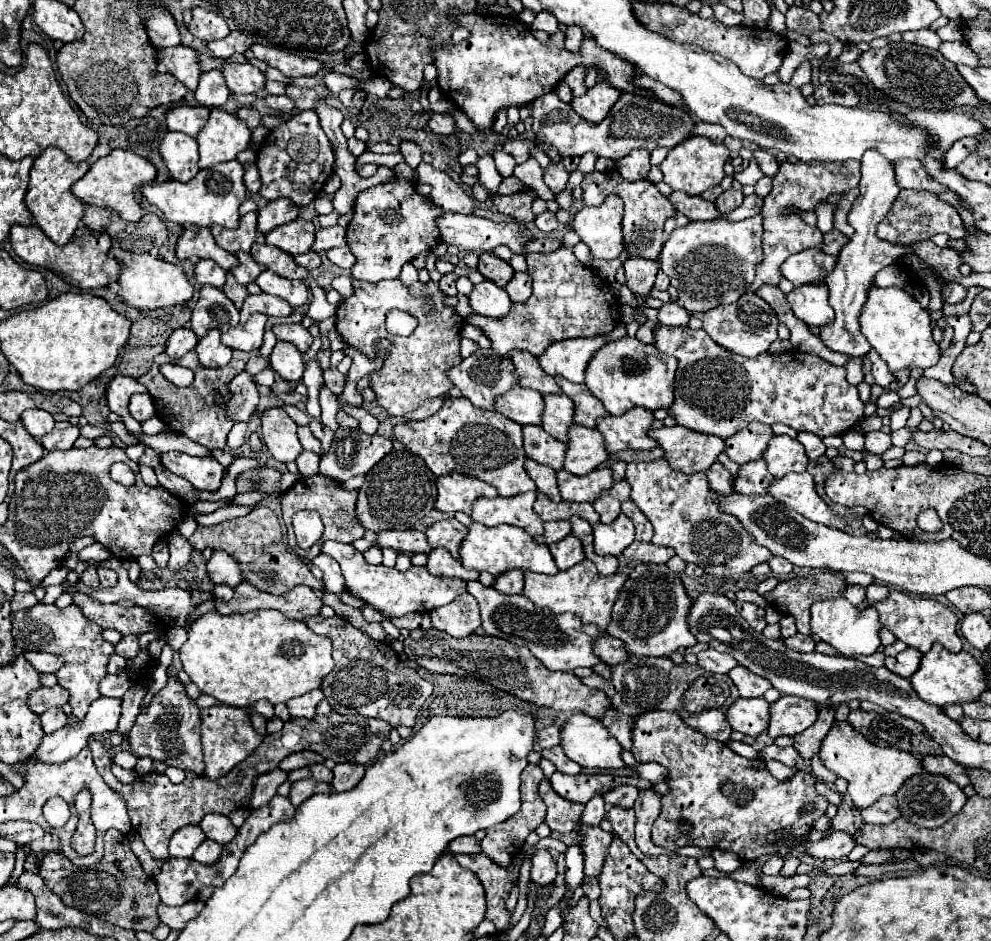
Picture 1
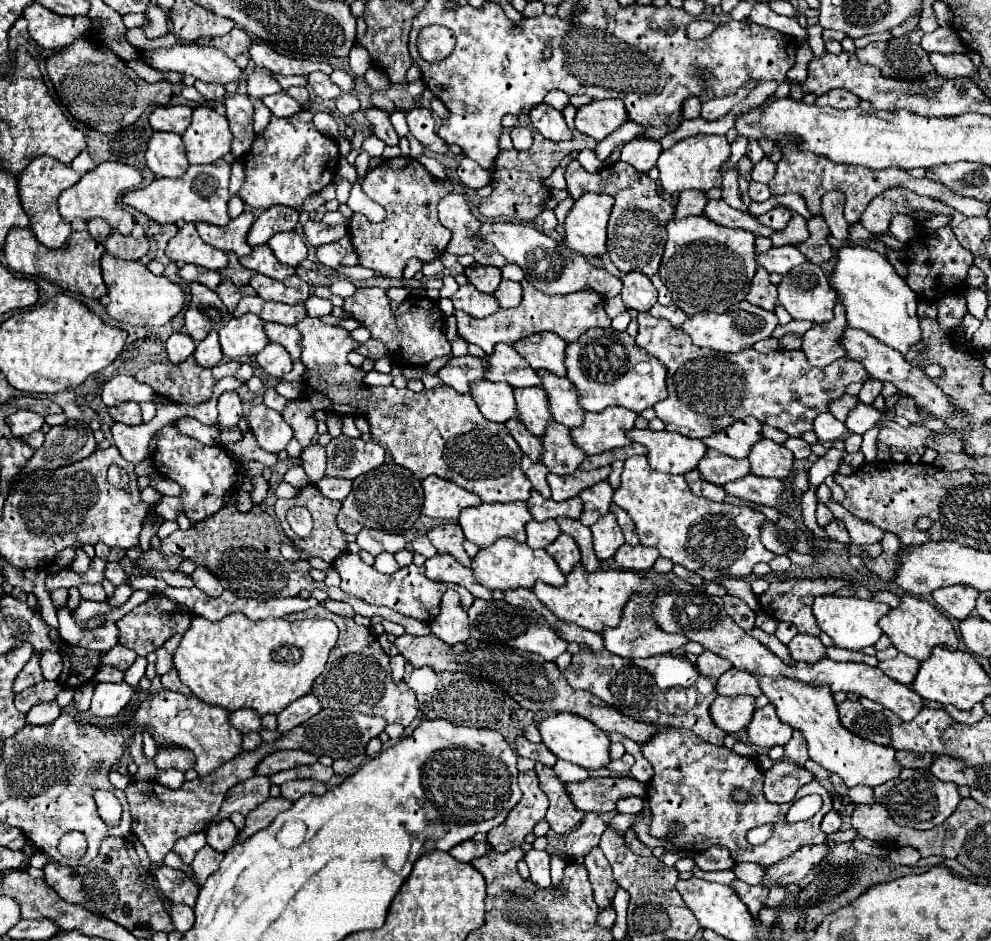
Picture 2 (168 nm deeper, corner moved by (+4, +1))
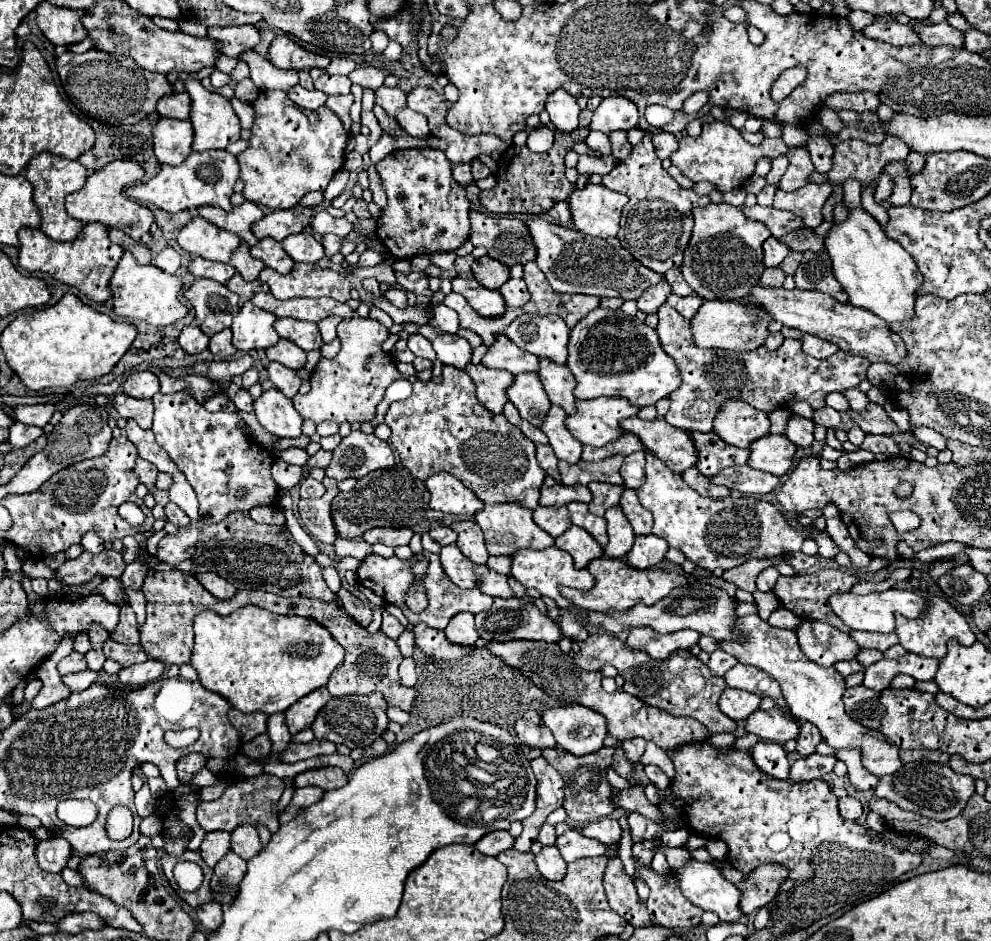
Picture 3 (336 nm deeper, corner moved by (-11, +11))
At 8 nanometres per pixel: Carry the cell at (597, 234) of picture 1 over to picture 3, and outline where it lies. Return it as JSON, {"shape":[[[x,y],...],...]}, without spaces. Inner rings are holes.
{"shape":[[[586,183],[584,189],[576,189],[568,197],[574,227],[600,239],[616,237],[620,213],[626,201],[626,195],[594,183]]]}

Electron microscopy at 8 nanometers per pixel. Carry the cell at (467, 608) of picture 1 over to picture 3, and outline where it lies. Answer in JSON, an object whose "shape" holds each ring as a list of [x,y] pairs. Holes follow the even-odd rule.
{"shape":[[[456,613],[450,619],[444,633],[456,645],[474,645],[476,639],[478,639],[476,625],[474,625],[474,615],[472,613]]]}

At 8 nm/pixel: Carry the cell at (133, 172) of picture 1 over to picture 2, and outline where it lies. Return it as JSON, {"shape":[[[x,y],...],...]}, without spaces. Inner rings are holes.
{"shape":[[[107,161],[107,163],[101,163],[97,165],[93,171],[85,173],[77,185],[65,189],[59,197],[59,213],[61,217],[67,221],[67,223],[73,223],[75,219],[81,219],[81,221],[89,221],[93,217],[101,217],[101,219],[107,219],[107,223],[117,229],[119,233],[123,235],[129,235],[131,229],[133,229],[133,217],[121,207],[119,203],[119,197],[135,187],[139,187],[141,183],[141,173],[135,169],[135,167],[129,167],[129,165],[123,165],[123,163],[115,163],[115,161]]]}

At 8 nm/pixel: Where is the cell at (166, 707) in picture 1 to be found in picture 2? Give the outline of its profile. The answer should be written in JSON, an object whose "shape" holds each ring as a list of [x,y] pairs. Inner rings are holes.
{"shape":[[[161,747],[155,757],[155,767],[157,769],[179,769],[187,771],[195,765],[195,757],[187,749],[177,749],[177,747]]]}

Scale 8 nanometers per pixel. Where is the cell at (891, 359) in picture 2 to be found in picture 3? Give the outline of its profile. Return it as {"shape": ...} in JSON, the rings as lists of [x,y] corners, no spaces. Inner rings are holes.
{"shape":[[[758,283],[756,289],[752,289],[752,293],[748,295],[748,301],[762,305],[772,315],[772,319],[782,321],[788,327],[796,327],[804,333],[818,335],[826,341],[832,341],[842,351],[846,351],[850,355],[860,355],[860,357],[868,359],[870,363],[900,365],[908,357],[906,343],[902,341],[900,335],[890,331],[890,325],[884,323],[884,319],[876,317],[868,309],[856,309],[850,303],[840,303],[840,301],[828,297],[826,293],[800,291],[800,289],[786,291],[782,287],[780,289],[764,289]]]}

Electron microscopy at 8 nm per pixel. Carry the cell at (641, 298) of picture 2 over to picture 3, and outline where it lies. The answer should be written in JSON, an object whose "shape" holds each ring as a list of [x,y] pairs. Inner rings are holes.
{"shape":[[[660,281],[660,283],[648,287],[638,299],[638,309],[644,313],[656,313],[656,309],[666,301],[668,293],[670,293],[668,281]]]}

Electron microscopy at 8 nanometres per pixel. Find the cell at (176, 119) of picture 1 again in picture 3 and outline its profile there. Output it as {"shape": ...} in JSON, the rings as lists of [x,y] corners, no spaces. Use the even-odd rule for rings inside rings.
{"shape":[[[172,93],[158,101],[158,113],[170,119],[188,119],[190,117],[190,95],[188,93]]]}

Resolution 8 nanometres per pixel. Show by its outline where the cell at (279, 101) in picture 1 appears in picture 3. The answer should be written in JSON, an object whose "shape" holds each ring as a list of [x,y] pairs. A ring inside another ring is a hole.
{"shape":[[[294,85],[290,91],[288,91],[288,97],[300,107],[300,109],[318,109],[326,103],[326,93],[320,93],[320,91],[308,91],[304,89],[302,85]]]}

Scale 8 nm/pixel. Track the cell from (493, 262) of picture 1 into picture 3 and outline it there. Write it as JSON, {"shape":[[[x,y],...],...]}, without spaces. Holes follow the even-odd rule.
{"shape":[[[488,255],[474,261],[472,271],[474,271],[474,277],[488,289],[500,289],[510,279],[510,269]]]}

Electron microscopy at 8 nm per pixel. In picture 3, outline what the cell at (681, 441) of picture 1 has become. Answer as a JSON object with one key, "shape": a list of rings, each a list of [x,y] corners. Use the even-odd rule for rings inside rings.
{"shape":[[[632,417],[622,421],[622,429],[638,435],[644,447],[660,457],[676,473],[682,473],[698,461],[698,449],[688,431],[676,429],[664,419],[644,421],[640,417]]]}

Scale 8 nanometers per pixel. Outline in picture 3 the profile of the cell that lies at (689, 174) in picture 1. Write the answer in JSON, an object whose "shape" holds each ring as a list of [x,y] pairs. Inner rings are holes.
{"shape":[[[712,121],[702,127],[700,137],[682,137],[680,147],[676,153],[672,153],[672,163],[688,177],[690,181],[710,181],[718,187],[718,191],[730,191],[734,187],[740,187],[746,183],[746,179],[754,173],[754,165],[760,157],[778,157],[788,151],[786,143],[782,139],[764,139],[762,145],[750,145],[744,141],[738,129],[734,129],[730,123],[724,121]]]}

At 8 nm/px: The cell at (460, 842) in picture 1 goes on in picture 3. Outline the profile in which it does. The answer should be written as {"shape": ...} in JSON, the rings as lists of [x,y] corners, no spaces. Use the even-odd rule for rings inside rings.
{"shape":[[[492,831],[488,835],[484,835],[478,843],[476,843],[476,849],[482,853],[482,855],[498,855],[506,849],[512,847],[512,835],[508,831]]]}

